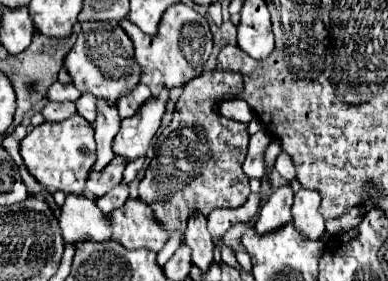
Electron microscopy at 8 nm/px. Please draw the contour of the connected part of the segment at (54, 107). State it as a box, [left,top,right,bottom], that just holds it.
[41,102,75,122]

